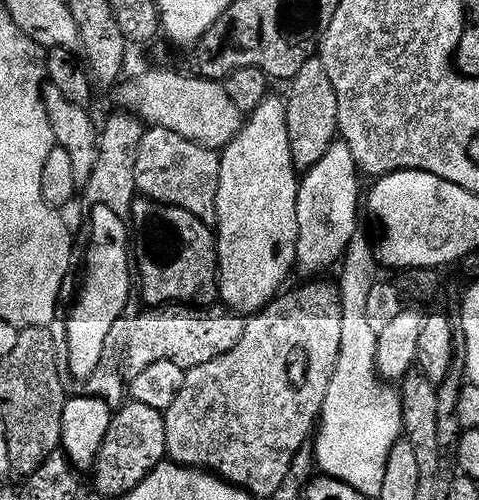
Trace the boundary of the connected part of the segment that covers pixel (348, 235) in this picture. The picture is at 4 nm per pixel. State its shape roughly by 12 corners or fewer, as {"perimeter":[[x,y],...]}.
{"perimeter":[[336,141],[302,176],[300,268],[323,271],[357,238],[361,172]]}

